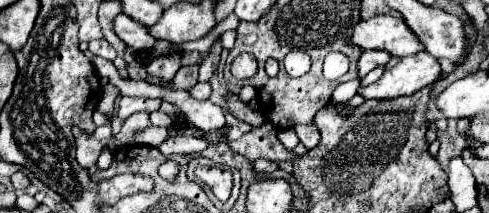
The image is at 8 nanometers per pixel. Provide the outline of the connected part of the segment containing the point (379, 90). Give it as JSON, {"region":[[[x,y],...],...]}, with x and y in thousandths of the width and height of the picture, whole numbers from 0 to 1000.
{"region":[[[853,244],[845,263],[816,272],[783,357],[755,394],[751,413],[734,413],[734,441],[755,460],[812,460],[828,441],[845,441],[877,394],[885,394],[902,357],[902,300],[894,272],[877,263],[877,244]]]}

